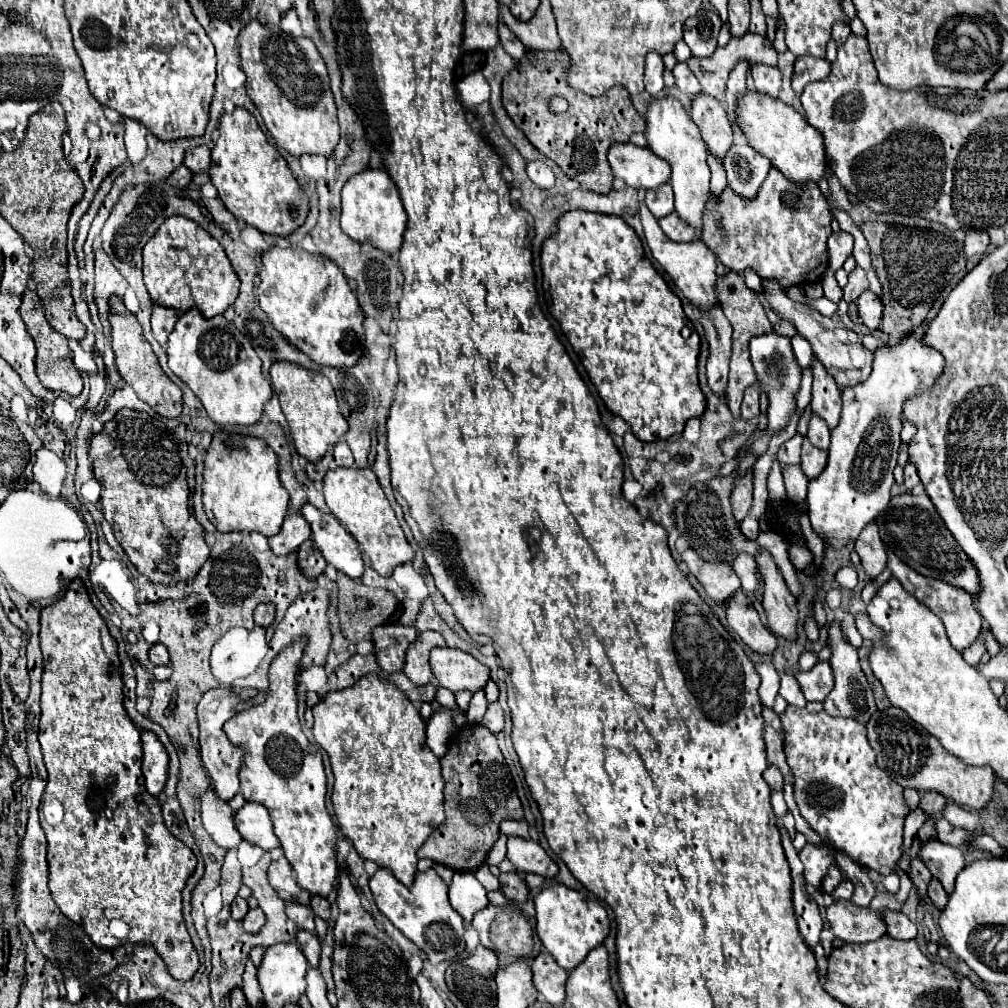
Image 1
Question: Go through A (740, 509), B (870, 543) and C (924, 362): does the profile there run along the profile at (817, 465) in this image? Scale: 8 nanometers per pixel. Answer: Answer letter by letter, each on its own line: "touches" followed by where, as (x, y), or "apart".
A: apart
B: apart
C: touches (823, 469)

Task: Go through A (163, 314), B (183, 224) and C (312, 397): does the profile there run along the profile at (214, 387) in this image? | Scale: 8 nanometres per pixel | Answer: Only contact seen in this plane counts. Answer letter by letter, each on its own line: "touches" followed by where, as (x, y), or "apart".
A: touches (173, 329)
B: touches (201, 312)
C: touches (271, 384)

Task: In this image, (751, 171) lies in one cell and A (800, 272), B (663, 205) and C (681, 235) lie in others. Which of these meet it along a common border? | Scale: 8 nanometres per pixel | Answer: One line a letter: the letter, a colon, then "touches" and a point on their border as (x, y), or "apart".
A: touches (757, 191)
B: apart
C: apart

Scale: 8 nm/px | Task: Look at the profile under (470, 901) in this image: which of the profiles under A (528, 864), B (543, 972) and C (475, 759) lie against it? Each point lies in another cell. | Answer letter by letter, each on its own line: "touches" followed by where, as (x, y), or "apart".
A: apart
B: apart
C: touches (463, 871)

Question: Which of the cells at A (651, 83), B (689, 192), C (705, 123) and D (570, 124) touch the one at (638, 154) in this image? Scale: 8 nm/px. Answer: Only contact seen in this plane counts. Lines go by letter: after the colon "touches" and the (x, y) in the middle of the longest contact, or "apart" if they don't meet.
A: apart
B: touches (663, 160)
C: apart
D: touches (607, 155)

